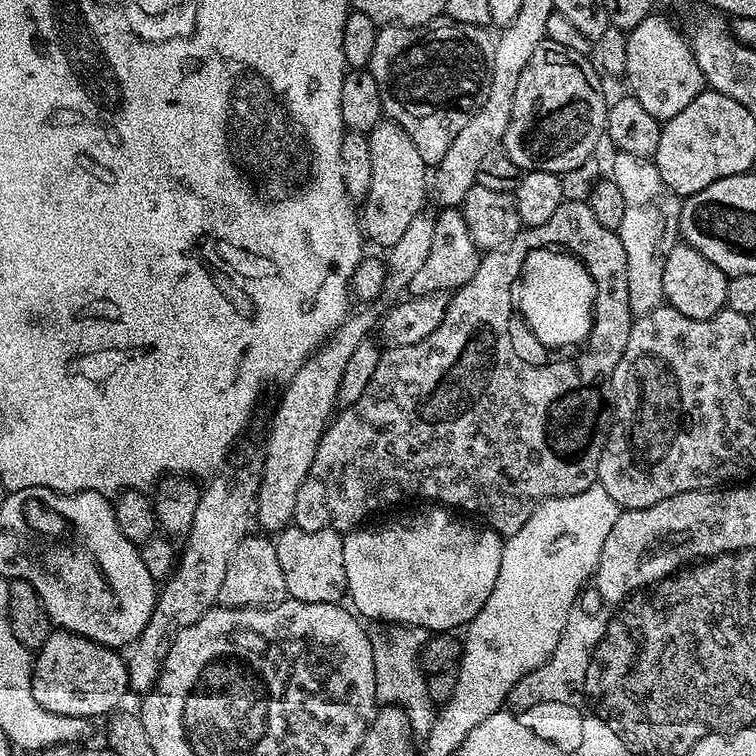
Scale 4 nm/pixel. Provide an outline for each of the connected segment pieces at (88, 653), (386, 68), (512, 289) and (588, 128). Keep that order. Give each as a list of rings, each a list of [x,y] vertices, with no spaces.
[[[63,630],[49,631],[46,642],[35,653],[32,661],[32,689],[34,699],[38,706],[47,712],[62,714],[70,718],[92,720],[96,716],[104,716],[112,712],[124,700],[124,695],[129,695],[128,687],[128,662],[127,659],[114,648],[107,648],[85,636]]]
[[[444,18],[418,28],[384,26],[376,33],[368,68],[378,82],[384,116],[410,134],[426,166],[442,162],[450,142],[458,138],[490,90],[494,40],[488,31]]]
[[[547,247],[533,248],[528,256],[522,256],[522,268],[518,268],[518,274],[508,284],[508,298],[518,298],[524,304],[524,313],[527,313],[528,320],[531,320],[531,329],[536,329],[539,337],[551,345],[559,348],[567,344],[574,344],[581,340],[581,337],[588,333],[588,316],[592,299],[592,287],[584,269],[580,268],[572,259],[567,259],[564,254],[553,255],[553,250]]]
[[[545,39],[534,50],[522,78],[518,78],[518,90],[514,90],[514,110],[510,114],[510,126],[506,126],[502,150],[524,172],[554,172],[563,174],[593,159],[596,143],[606,136],[609,101],[596,87],[602,81],[597,65],[583,52],[566,50],[558,42]]]

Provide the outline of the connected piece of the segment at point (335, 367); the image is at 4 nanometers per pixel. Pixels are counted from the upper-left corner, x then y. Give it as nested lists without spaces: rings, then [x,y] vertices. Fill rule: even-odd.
[[[428,210],[416,215],[402,238],[398,238],[398,242],[387,249],[388,273],[380,298],[371,301],[370,306],[361,307],[364,308],[361,312],[353,311],[347,320],[340,323],[336,333],[283,385],[284,393],[281,394],[280,401],[276,404],[276,413],[272,416],[272,433],[268,436],[268,445],[262,448],[260,489],[254,509],[255,523],[260,523],[265,528],[261,528],[265,533],[279,534],[293,523],[298,486],[302,486],[310,470],[310,462],[314,462],[318,442],[337,409],[342,370],[346,370],[346,361],[354,354],[354,350],[358,350],[358,346],[362,346],[364,340],[377,331],[382,313],[408,292],[410,278],[414,278],[414,274],[426,263],[430,254],[435,221],[435,215]]]

